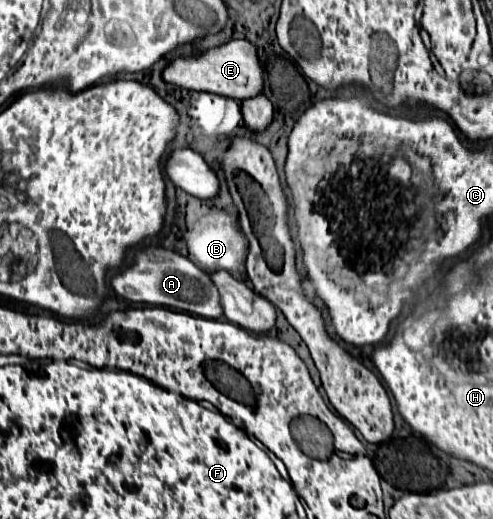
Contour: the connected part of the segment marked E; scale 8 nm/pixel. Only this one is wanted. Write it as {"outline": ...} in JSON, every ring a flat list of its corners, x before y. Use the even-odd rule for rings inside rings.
{"outline":[[230,41,216,49,206,51,200,57,178,57,164,69,164,81,176,83,184,89,218,93,232,99,252,99,264,91,264,69,260,65,256,47,248,41]]}

